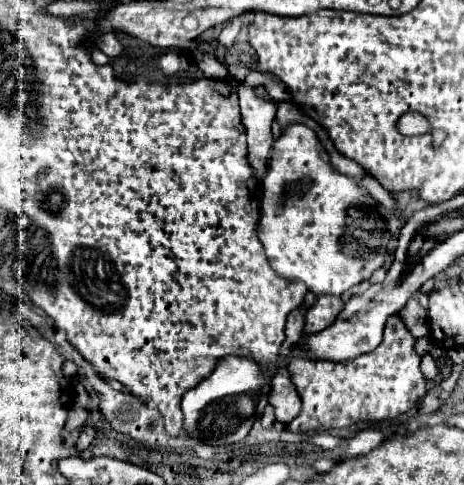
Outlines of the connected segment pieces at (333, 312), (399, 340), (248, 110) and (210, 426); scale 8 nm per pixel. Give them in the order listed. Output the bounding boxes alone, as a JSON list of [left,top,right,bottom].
[[302,296,344,341],[289,316,427,432],[239,88,277,182],[183,358,273,446]]

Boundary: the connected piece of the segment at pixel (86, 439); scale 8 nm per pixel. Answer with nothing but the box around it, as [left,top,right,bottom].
[77,426,95,452]

